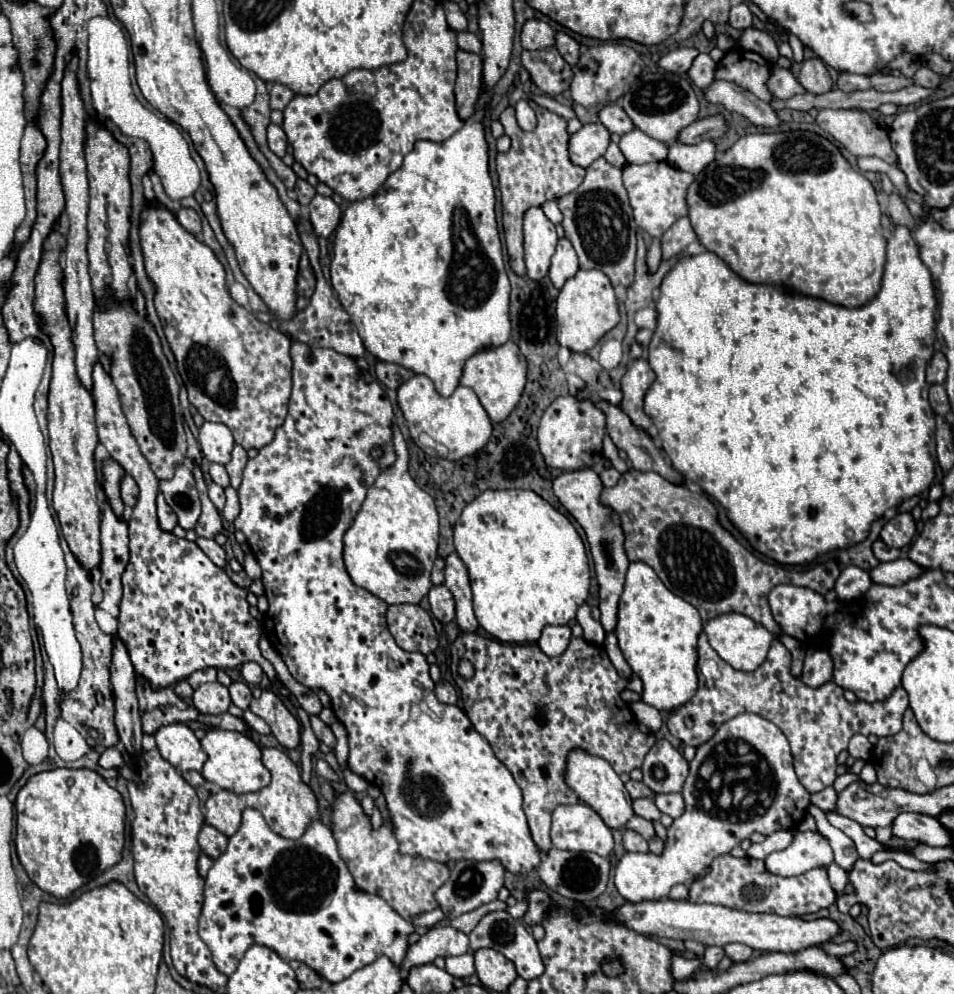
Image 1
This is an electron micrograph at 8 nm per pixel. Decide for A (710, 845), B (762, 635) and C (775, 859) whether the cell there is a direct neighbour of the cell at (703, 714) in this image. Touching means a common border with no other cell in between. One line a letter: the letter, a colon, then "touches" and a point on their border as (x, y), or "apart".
A: touches (778, 728)
B: touches (737, 668)
C: apart

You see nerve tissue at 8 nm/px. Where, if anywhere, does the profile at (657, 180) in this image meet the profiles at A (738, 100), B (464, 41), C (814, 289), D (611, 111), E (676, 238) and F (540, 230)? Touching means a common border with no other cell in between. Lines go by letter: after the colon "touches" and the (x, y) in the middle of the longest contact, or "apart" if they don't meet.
A: apart
B: apart
C: touches (686, 195)
D: apart
E: touches (672, 224)
F: apart

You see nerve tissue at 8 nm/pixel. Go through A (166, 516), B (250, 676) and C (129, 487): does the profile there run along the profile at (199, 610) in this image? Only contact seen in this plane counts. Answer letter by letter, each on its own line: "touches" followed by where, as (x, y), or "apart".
A: touches (158, 517)
B: touches (254, 662)
C: touches (138, 488)

